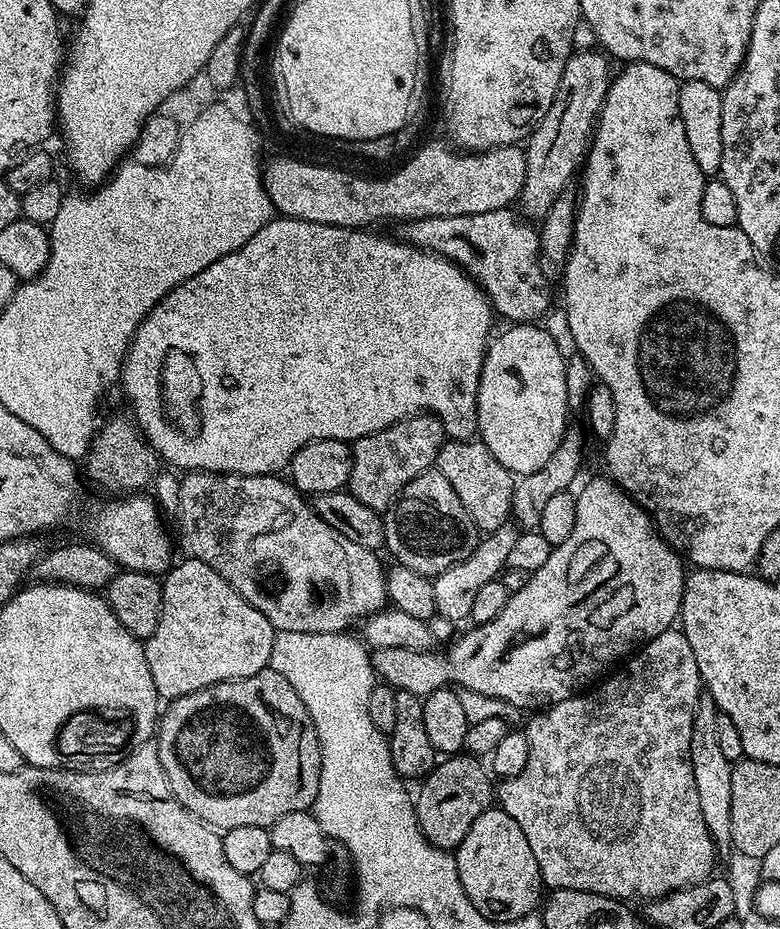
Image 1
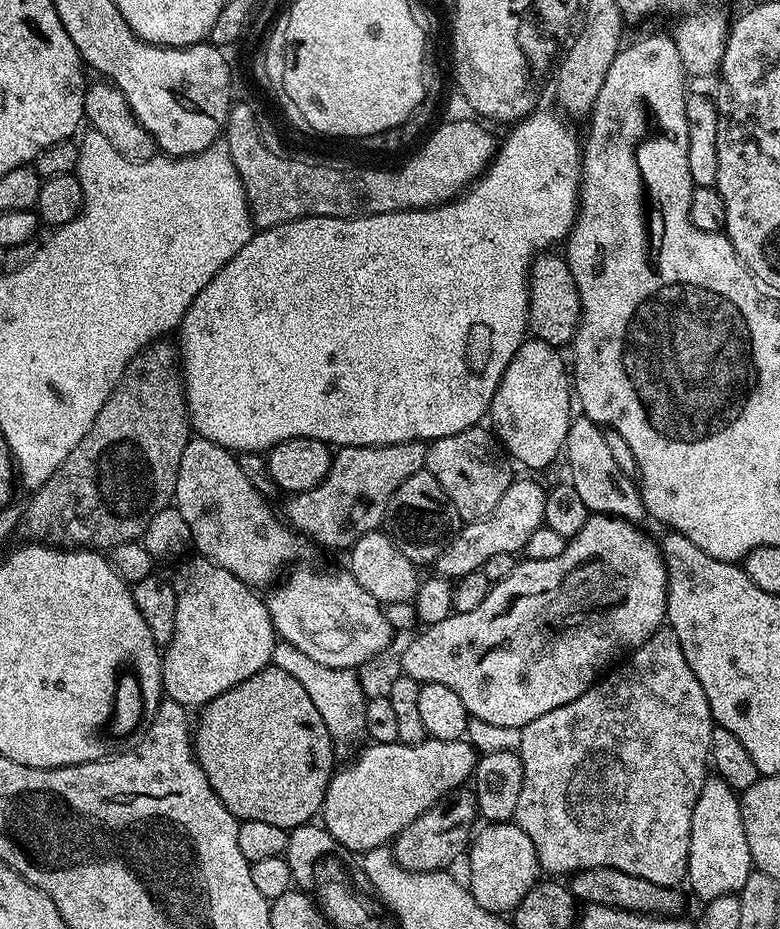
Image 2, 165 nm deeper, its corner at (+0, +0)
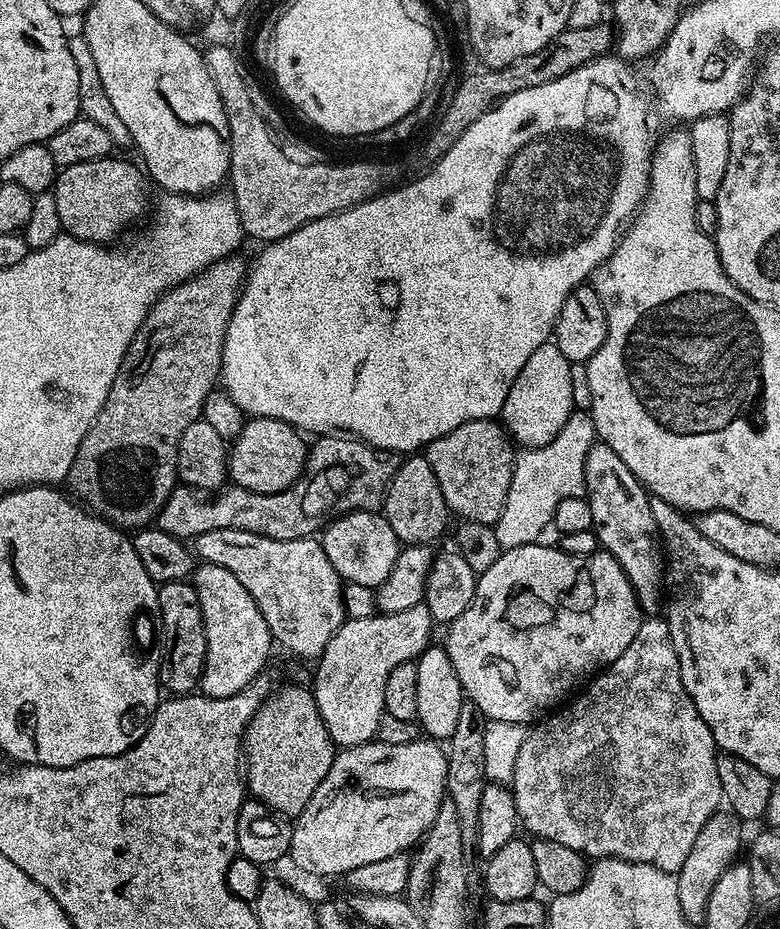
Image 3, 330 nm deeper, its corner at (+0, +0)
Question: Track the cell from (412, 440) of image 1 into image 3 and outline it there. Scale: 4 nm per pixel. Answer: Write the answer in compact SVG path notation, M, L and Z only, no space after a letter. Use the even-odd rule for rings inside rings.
M324 434L313 440L316 441L311 441L304 474L286 490L278 494L254 494L245 488L225 486L211 496L201 494L194 488L178 486L170 494L170 498L166 498L162 510L156 513L155 527L185 542L215 528L246 530L250 534L269 536L275 540L307 540L315 537L337 516L345 516L347 512L370 512L383 505L384 494L398 467L397 461L389 453L344 434Z

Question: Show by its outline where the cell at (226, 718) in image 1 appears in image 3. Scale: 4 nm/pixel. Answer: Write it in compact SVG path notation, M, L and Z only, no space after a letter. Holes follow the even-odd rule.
M292 682L289 688L279 688L261 704L254 718L248 723L244 733L242 760L246 765L247 791L281 816L295 818L302 810L306 810L306 802L314 798L314 790L322 786L322 778L326 778L338 749L322 722L322 714L318 714L318 706L311 691L296 682Z

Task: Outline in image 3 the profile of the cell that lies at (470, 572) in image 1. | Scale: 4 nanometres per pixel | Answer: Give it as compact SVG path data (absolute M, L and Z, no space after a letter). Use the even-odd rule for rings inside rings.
M425 604L410 606L410 610L398 610L375 614L357 620L345 619L339 630L326 642L326 650L318 657L314 675L310 680L310 691L318 706L318 714L322 714L322 722L330 734L337 749L353 748L359 744L370 744L377 739L380 731L380 720L385 716L384 691L386 678L394 666L407 660L416 660L424 649L429 647L434 629L434 621Z

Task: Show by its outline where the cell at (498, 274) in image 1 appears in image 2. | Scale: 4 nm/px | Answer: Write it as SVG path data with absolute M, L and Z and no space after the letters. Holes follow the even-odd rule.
M541 254L536 257L532 262L532 271L528 277L528 327L531 335L535 339L551 344L553 348L559 350L565 346L571 345L572 341L576 339L576 331L580 325L580 299L578 298L578 286L574 282L574 274L570 274L570 266L567 259L563 255L560 256L548 256L552 254Z

